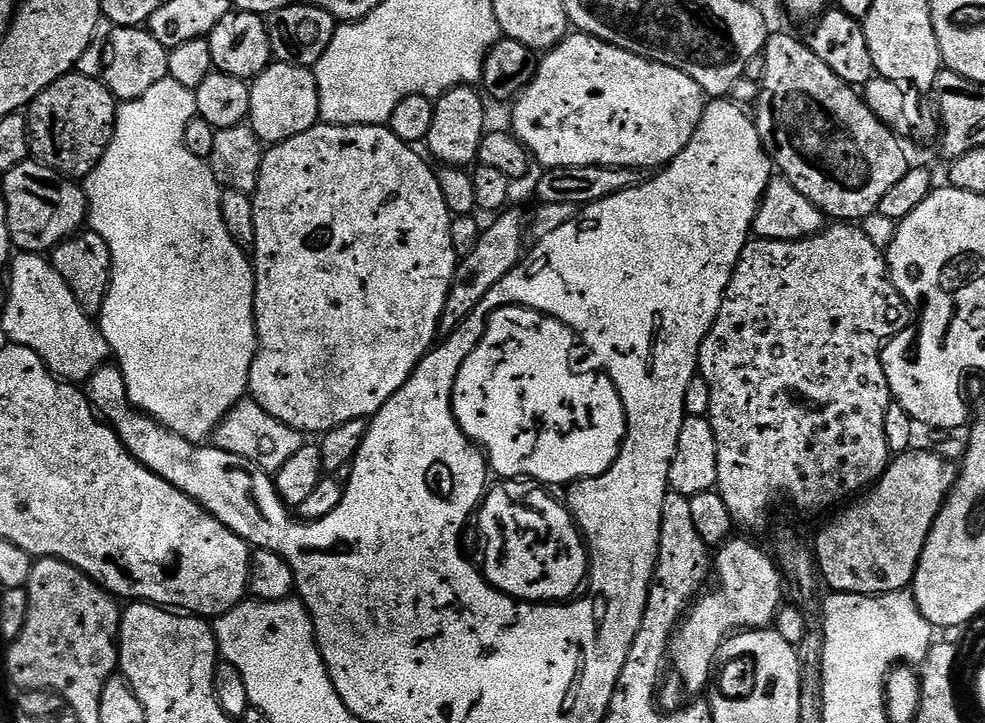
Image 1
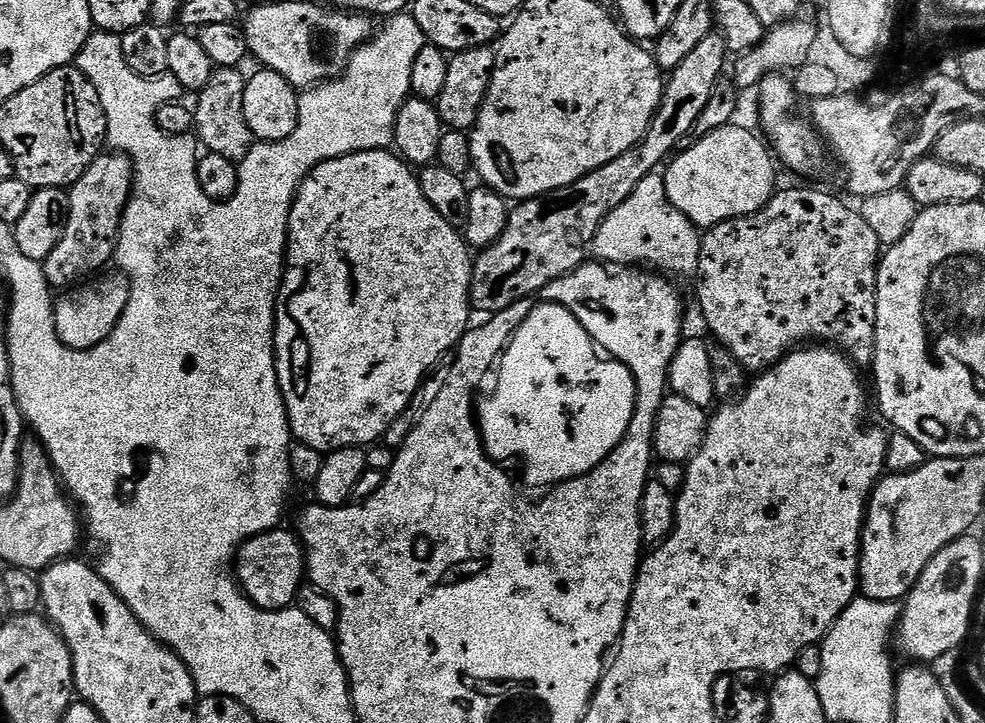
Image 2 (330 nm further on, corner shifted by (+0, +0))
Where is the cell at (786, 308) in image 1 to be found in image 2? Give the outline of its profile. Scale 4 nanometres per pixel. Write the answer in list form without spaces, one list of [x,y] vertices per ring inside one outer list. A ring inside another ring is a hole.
[[[788,188],[777,191],[772,200],[762,210],[749,216],[739,216],[707,229],[700,241],[700,261],[696,267],[694,283],[696,296],[700,299],[700,312],[712,331],[711,339],[719,347],[730,350],[742,367],[752,374],[771,369],[789,352],[807,345],[809,342],[823,342],[844,353],[857,366],[871,365],[876,352],[876,271],[880,268],[882,246],[870,230],[866,218],[862,218],[855,207],[843,204],[836,196],[828,192],[819,192],[816,188]]]

